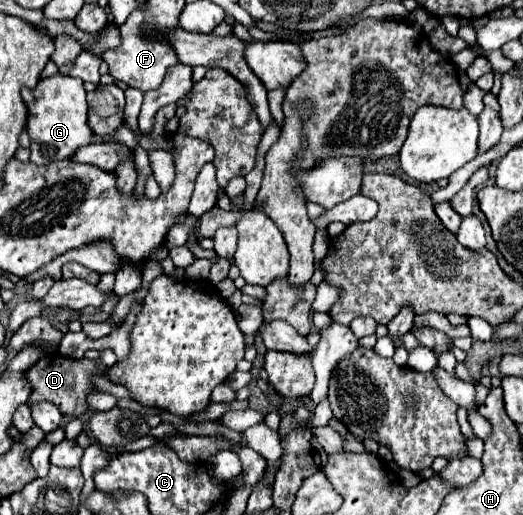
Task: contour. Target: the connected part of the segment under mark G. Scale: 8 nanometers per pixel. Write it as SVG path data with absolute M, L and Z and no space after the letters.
M52 75L40 79L30 97L28 105L28 135L32 139L30 161L36 165L48 165L54 159L72 159L76 149L92 143L92 129L88 127L88 101L80 79L66 75Z

